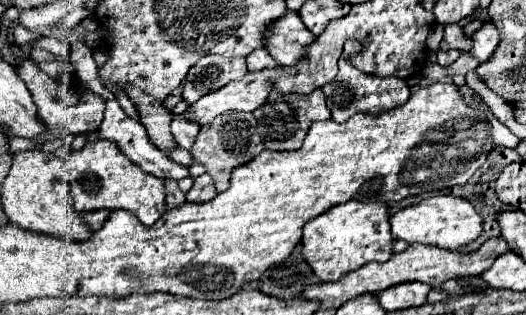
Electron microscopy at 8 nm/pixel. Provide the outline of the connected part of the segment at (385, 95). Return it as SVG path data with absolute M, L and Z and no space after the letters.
M349 40L345 44L345 50L343 50L343 56L339 60L339 72L337 76L333 78L333 82L325 84L323 86L323 92L325 92L325 98L327 98L327 106L333 114L333 120L343 124L347 122L351 116L359 114L359 112L365 112L365 114L381 114L381 112L387 112L391 108L397 108L401 104L405 104L411 96L411 88L405 80L401 78L395 78L395 76L389 76L389 78L379 78L379 76L373 76L373 74L365 74L361 70L357 70L353 64L351 64L351 56L355 56L357 52L361 52L361 44L357 40Z

